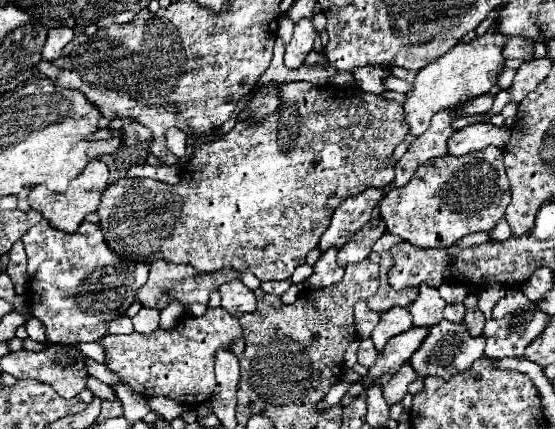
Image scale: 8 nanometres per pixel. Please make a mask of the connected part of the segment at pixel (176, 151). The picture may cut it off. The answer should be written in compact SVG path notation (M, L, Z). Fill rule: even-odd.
M176 126L166 130L166 148L176 156L176 158L184 158L186 154L186 134L182 130L178 130Z

